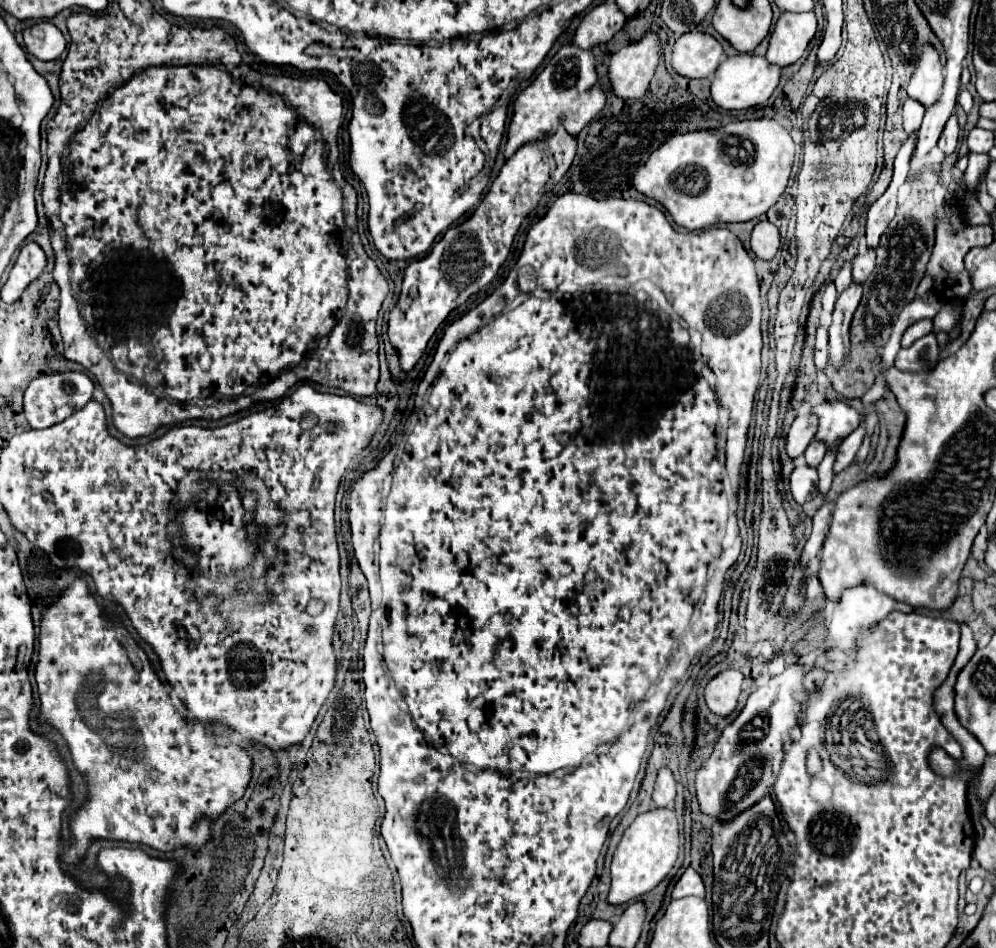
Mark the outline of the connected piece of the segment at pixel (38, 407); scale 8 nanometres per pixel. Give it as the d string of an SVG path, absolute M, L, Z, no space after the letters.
M57 372L57 374L45 374L35 378L23 398L23 408L25 408L25 418L31 428L47 428L53 426L79 408L83 408L93 396L93 380L83 374L83 372Z

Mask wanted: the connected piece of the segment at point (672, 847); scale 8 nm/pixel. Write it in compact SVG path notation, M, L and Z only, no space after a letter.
M655 808L639 814L625 830L611 862L611 890L609 902L621 904L637 900L653 890L673 868L679 854L679 822L675 808Z

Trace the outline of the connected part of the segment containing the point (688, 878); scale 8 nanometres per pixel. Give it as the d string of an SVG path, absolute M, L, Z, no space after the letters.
M687 868L673 888L673 898L685 898L685 896L699 896L699 898L705 896L705 884L693 868Z

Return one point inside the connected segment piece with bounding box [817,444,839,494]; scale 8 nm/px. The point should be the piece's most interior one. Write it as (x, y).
(825, 469)

